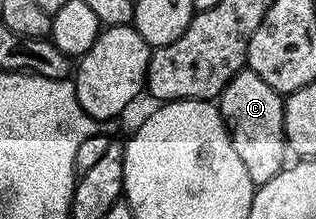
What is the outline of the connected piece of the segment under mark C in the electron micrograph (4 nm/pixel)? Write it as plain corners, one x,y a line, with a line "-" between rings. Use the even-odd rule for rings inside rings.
241,69
224,87
221,97
217,98
218,112
228,123
228,145
240,155
240,163
248,167
248,175
255,186
268,183
288,164
288,146
284,132
283,94
278,93
256,71

